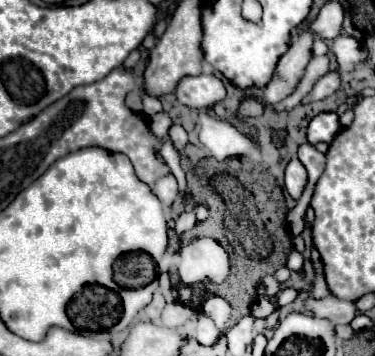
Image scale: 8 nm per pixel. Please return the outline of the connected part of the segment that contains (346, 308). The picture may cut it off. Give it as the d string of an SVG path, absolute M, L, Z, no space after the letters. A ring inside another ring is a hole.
M331 293L323 299L315 299L315 297L307 297L303 301L305 309L313 315L313 317L321 317L327 321L333 321L335 325L347 325L351 323L351 319L355 317L357 309L351 301L337 301L337 297L333 297Z

